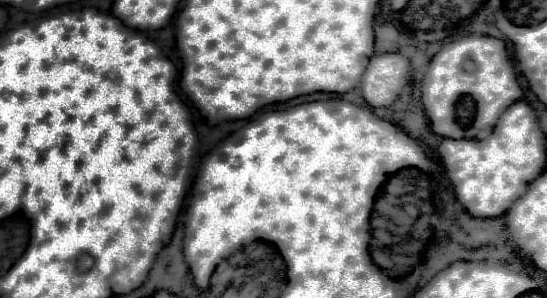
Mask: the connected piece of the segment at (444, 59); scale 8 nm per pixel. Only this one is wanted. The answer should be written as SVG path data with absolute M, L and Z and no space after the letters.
M480 33L448 43L438 51L422 81L422 103L430 125L434 133L450 139L486 139L502 111L522 97L524 91L518 85L506 43Z

